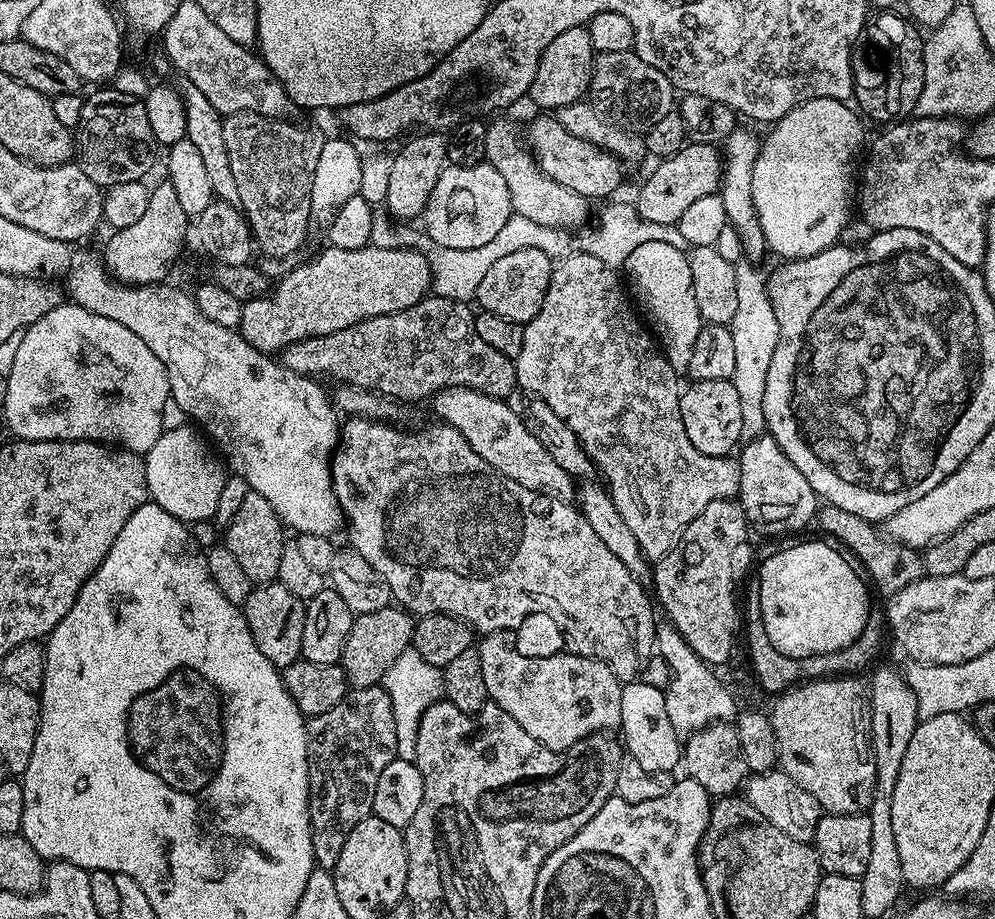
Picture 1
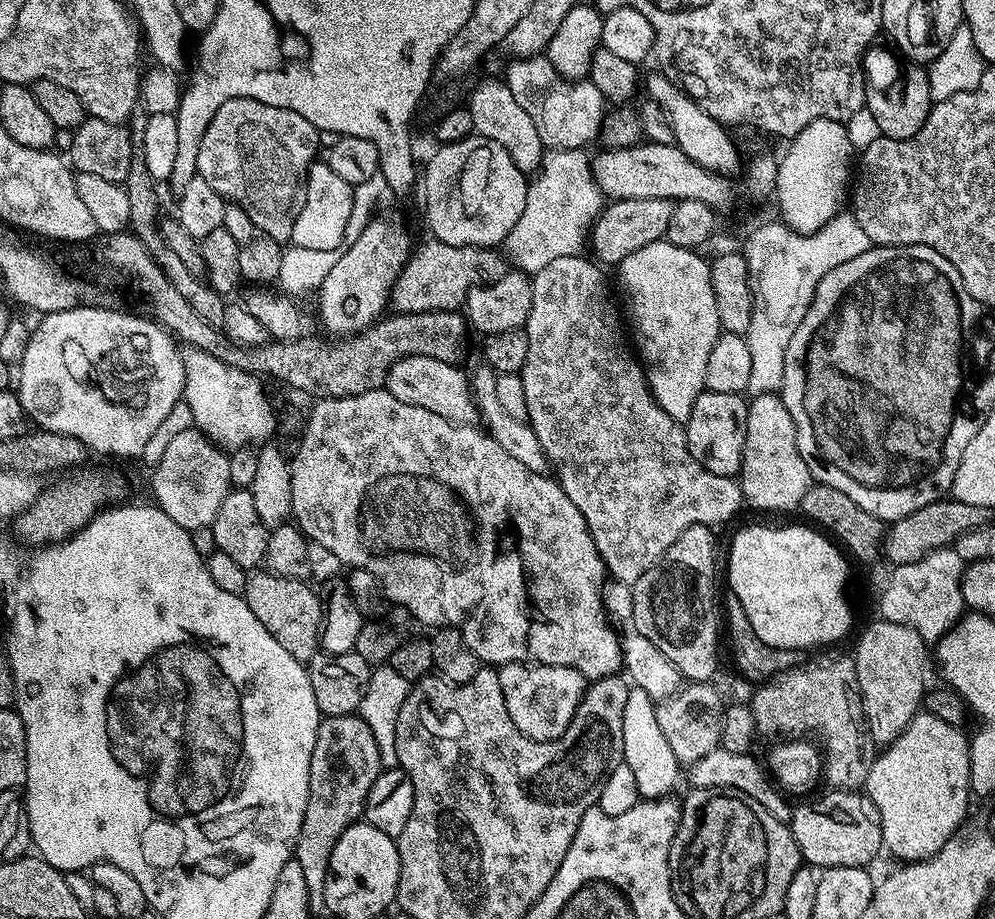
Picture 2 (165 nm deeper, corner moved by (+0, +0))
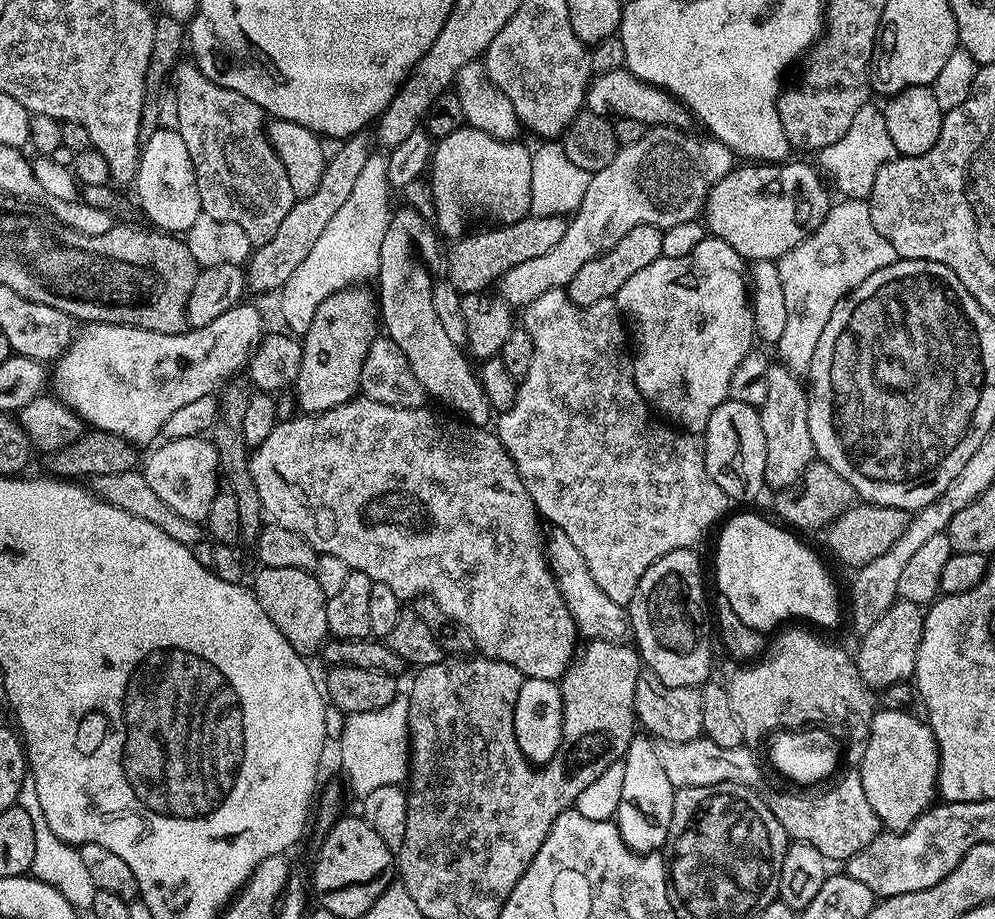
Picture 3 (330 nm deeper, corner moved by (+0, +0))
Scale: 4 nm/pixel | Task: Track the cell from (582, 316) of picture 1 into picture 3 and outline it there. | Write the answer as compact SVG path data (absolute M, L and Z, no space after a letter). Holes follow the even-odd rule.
M562 288L546 290L546 294L538 294L534 302L524 305L522 309L522 326L530 334L534 342L534 362L530 362L530 370L519 381L514 402L504 412L499 413L500 421L494 425L497 438L509 458L514 462L530 498L536 503L536 511L545 521L549 520L552 528L560 528L574 546L578 546L578 554L586 558L586 566L590 566L590 574L594 574L594 582L602 586L602 594L613 602L627 606L634 598L634 590L638 590L638 582L642 582L642 574L658 562L666 554L683 548L695 549L696 543L721 523L720 515L730 507L730 501L724 491L710 478L704 461L704 449L695 435L677 430L671 423L654 415L653 409L642 398L638 386L632 377L632 361L630 352L624 349L626 344L626 324L615 299L594 302L594 306L578 306L569 300L567 291Z

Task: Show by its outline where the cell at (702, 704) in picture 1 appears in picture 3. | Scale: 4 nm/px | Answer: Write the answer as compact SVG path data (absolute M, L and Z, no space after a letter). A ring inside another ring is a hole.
M552 528L549 533L549 536L548 533L546 536L548 565L574 618L577 633L588 640L623 641L630 632L625 605L613 602L611 598L606 598L606 594L602 594L602 586L594 582L594 574L590 574L590 566L586 566L586 558L578 554L578 546L574 546L574 542L570 542L570 538L566 538L566 534L562 534L560 528Z

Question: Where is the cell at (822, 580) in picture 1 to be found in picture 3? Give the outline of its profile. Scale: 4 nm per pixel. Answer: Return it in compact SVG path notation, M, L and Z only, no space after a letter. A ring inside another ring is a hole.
M744 512L726 524L719 529L720 541L716 544L716 584L719 595L734 606L734 614L746 626L769 630L783 620L796 619L792 621L809 620L832 628L839 622L836 584L827 566L796 537L799 535L752 512Z

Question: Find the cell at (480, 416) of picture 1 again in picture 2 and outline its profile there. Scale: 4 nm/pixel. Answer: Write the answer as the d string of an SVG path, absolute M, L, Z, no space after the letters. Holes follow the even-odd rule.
M406 356L394 361L388 368L386 387L398 402L410 402L410 406L422 406L422 410L434 410L442 418L454 424L475 425L478 420L476 403L468 389L468 376L456 369L455 363L426 356Z

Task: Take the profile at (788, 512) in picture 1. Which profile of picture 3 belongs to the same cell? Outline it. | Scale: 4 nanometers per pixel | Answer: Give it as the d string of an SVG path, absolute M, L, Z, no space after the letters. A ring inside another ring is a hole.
M773 363L766 378L766 402L759 409L762 434L766 434L764 483L772 490L789 488L791 484L800 481L800 477L814 460L808 421L808 394L801 377L783 364Z

